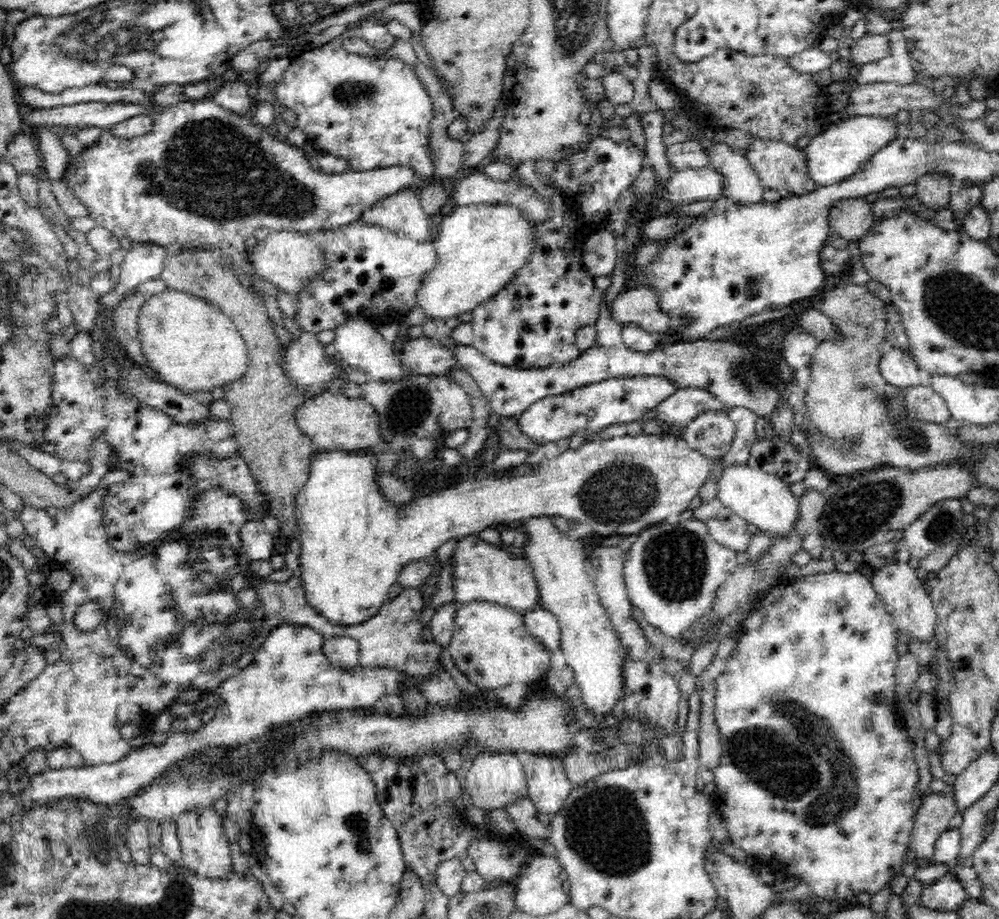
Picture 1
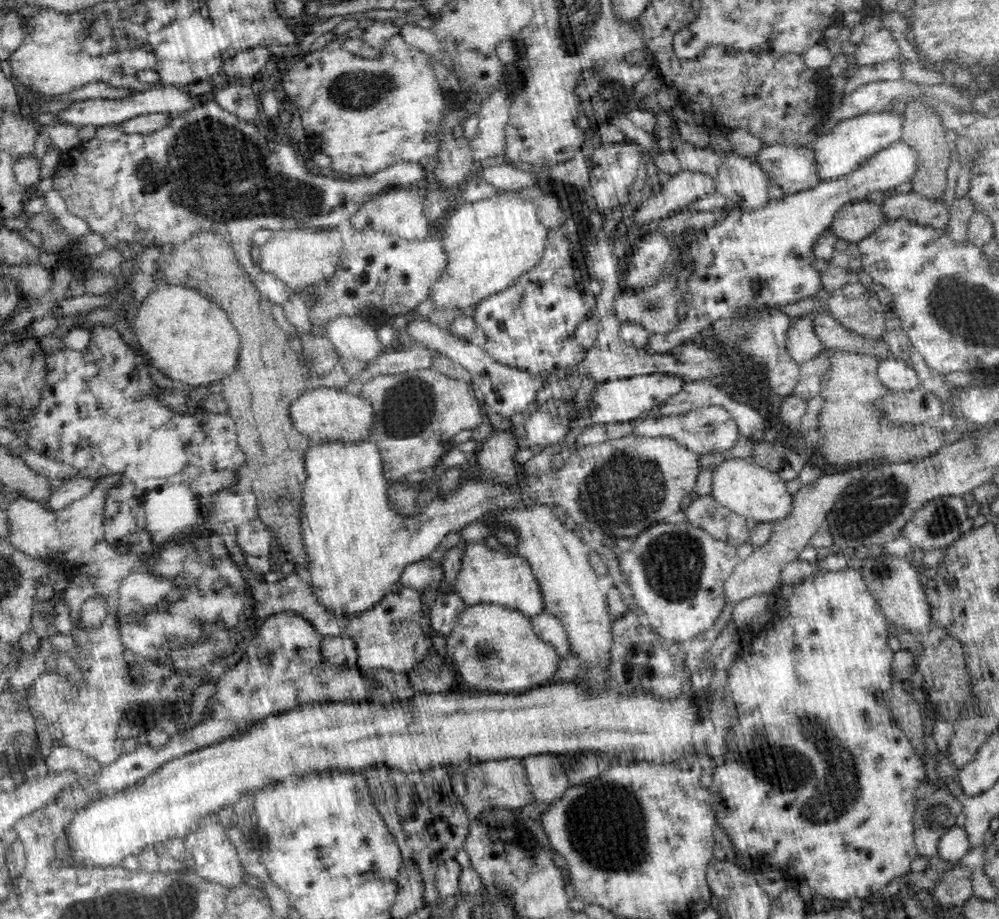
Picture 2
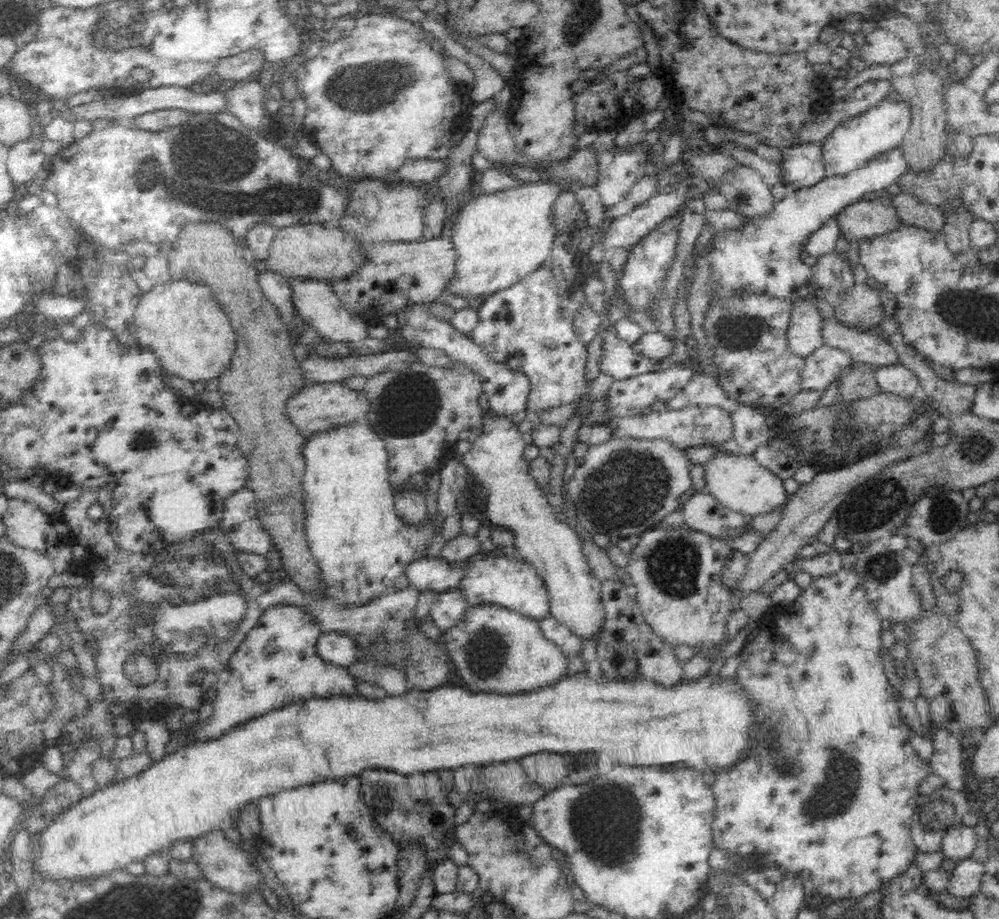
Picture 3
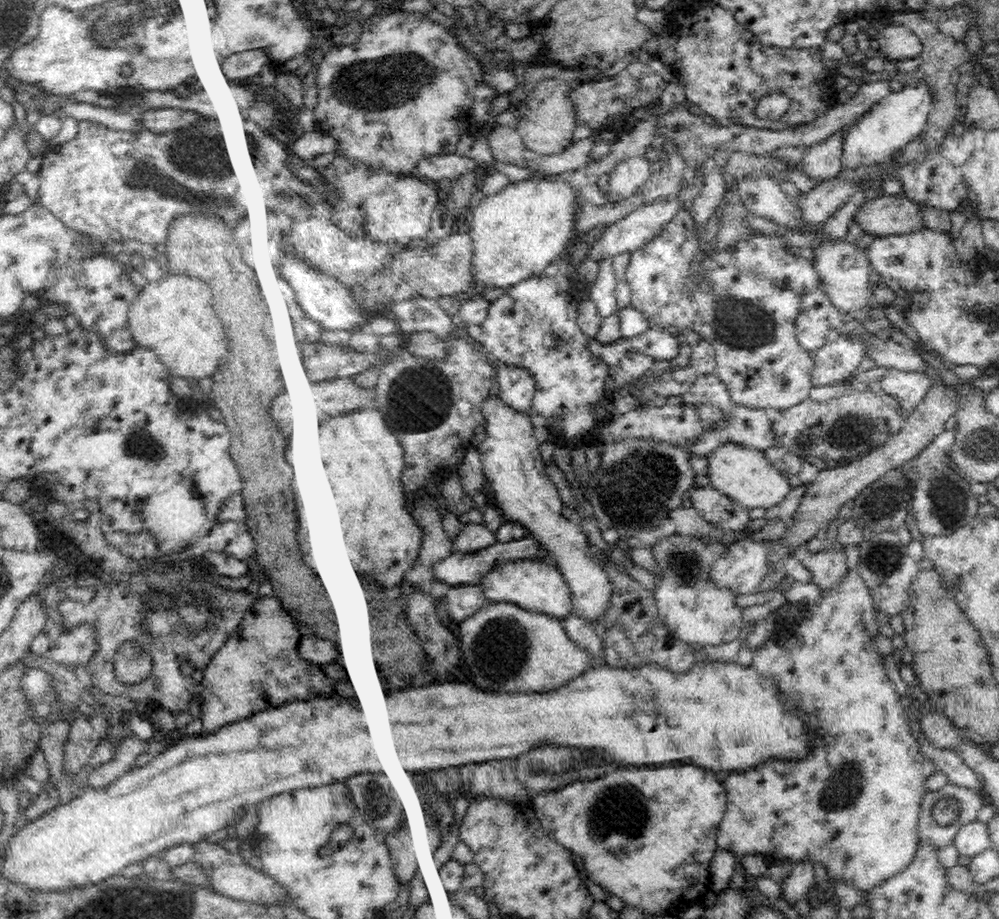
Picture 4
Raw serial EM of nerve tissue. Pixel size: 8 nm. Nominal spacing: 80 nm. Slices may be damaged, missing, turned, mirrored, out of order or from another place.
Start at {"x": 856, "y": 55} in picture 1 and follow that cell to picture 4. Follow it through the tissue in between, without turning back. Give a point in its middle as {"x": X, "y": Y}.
{"x": 898, "y": 43}

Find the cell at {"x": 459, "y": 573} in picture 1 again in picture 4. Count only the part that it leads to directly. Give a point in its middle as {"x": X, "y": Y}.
{"x": 533, "y": 585}

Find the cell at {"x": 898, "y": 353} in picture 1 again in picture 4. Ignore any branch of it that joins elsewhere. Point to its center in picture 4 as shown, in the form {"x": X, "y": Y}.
{"x": 909, "y": 387}

